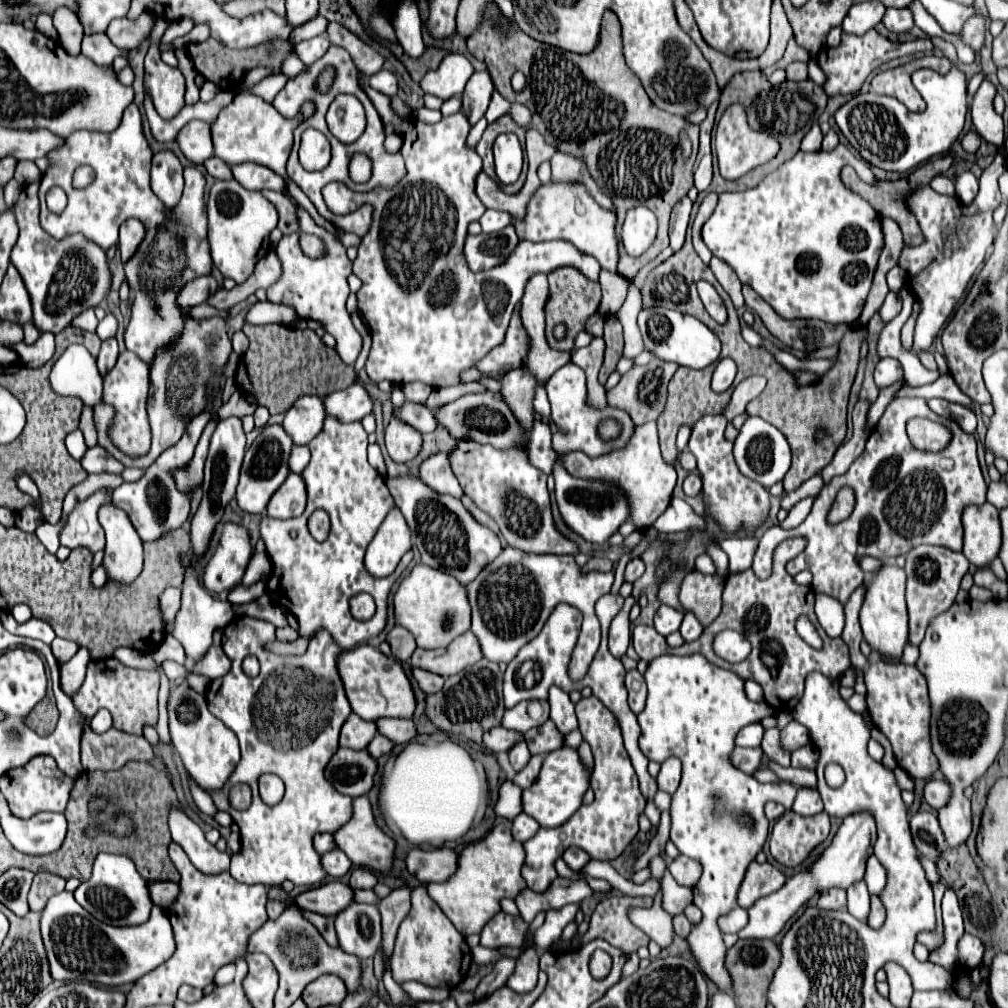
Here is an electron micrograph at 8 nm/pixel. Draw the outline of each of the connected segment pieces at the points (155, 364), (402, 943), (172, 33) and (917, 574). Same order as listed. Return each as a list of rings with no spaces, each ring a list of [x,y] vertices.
[[[166,346],[160,348],[150,362],[150,396],[148,396],[148,416],[150,416],[150,428],[154,430],[152,436],[152,448],[142,458],[128,458],[122,456],[120,450],[114,448],[114,458],[118,458],[120,464],[126,468],[148,468],[154,464],[154,460],[170,448],[170,444],[176,444],[176,436],[182,430],[182,410],[176,412],[176,408],[168,402],[168,384],[166,384],[166,358],[164,358]]]
[[[420,885],[411,890],[412,908],[410,914],[402,920],[396,936],[396,948],[390,958],[392,978],[402,984],[408,980],[422,982],[426,986],[436,988],[456,988],[468,974],[472,964],[472,952],[466,944],[464,936],[454,928],[454,924],[446,918],[446,914],[430,900],[426,886]]]
[[[184,18],[184,20],[176,20],[176,22],[170,22],[168,28],[166,28],[166,32],[164,32],[164,36],[162,36],[161,43],[170,44],[174,38],[188,34],[190,28],[194,28],[194,24],[192,24],[192,20],[188,20],[188,18]]]
[[[916,546],[906,554],[906,604],[908,604],[908,622],[910,622],[910,642],[918,646],[924,638],[928,622],[946,612],[958,594],[960,580],[968,572],[970,562],[962,552],[954,552],[944,546]]]

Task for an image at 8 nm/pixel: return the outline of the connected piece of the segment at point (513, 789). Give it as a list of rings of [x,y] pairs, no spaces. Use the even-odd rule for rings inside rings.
[[[510,778],[500,786],[494,812],[500,818],[516,818],[522,812],[522,788],[518,788]]]

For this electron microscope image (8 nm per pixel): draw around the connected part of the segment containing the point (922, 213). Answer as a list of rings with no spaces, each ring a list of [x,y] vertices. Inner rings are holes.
[[[996,154],[994,162],[984,168],[980,176],[980,190],[970,204],[962,204],[956,196],[946,196],[934,192],[930,186],[916,186],[904,204],[916,216],[918,226],[926,232],[926,242],[920,246],[906,246],[900,252],[898,266],[906,272],[906,284],[920,304],[920,312],[914,326],[914,352],[928,350],[950,318],[958,298],[964,294],[968,280],[982,266],[988,246],[994,240],[994,210],[1002,204],[1002,194],[998,190],[998,178],[1006,170],[1004,158]]]

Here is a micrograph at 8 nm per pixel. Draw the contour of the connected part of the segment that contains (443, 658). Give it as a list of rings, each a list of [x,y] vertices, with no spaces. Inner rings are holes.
[[[466,632],[462,636],[458,636],[446,650],[438,648],[438,650],[424,650],[424,648],[416,648],[410,664],[416,668],[424,668],[428,672],[440,674],[440,676],[450,676],[450,674],[458,674],[462,668],[476,664],[482,658],[478,640],[472,632]]]

